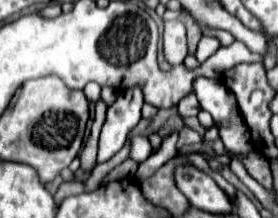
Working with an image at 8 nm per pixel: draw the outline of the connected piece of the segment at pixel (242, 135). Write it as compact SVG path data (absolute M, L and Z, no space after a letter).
M197 78L193 86L201 108L207 110L219 126L219 136L229 154L247 154L251 150L251 132L237 108L233 92L229 92L219 78Z

